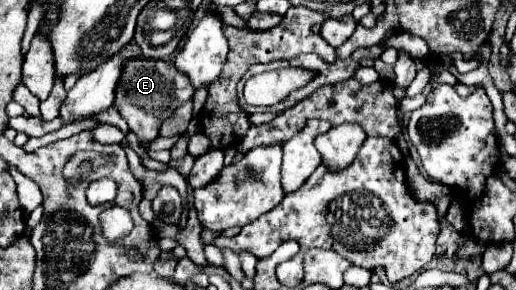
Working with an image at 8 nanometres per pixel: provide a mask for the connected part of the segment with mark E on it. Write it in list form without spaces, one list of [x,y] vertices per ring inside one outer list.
[[[141,58],[125,66],[113,104],[119,108],[121,116],[127,120],[131,132],[139,138],[139,142],[151,144],[159,136],[159,124],[171,116],[179,104],[193,98],[193,92],[195,90],[189,82],[189,76],[181,74],[181,70],[177,70],[171,62]]]

